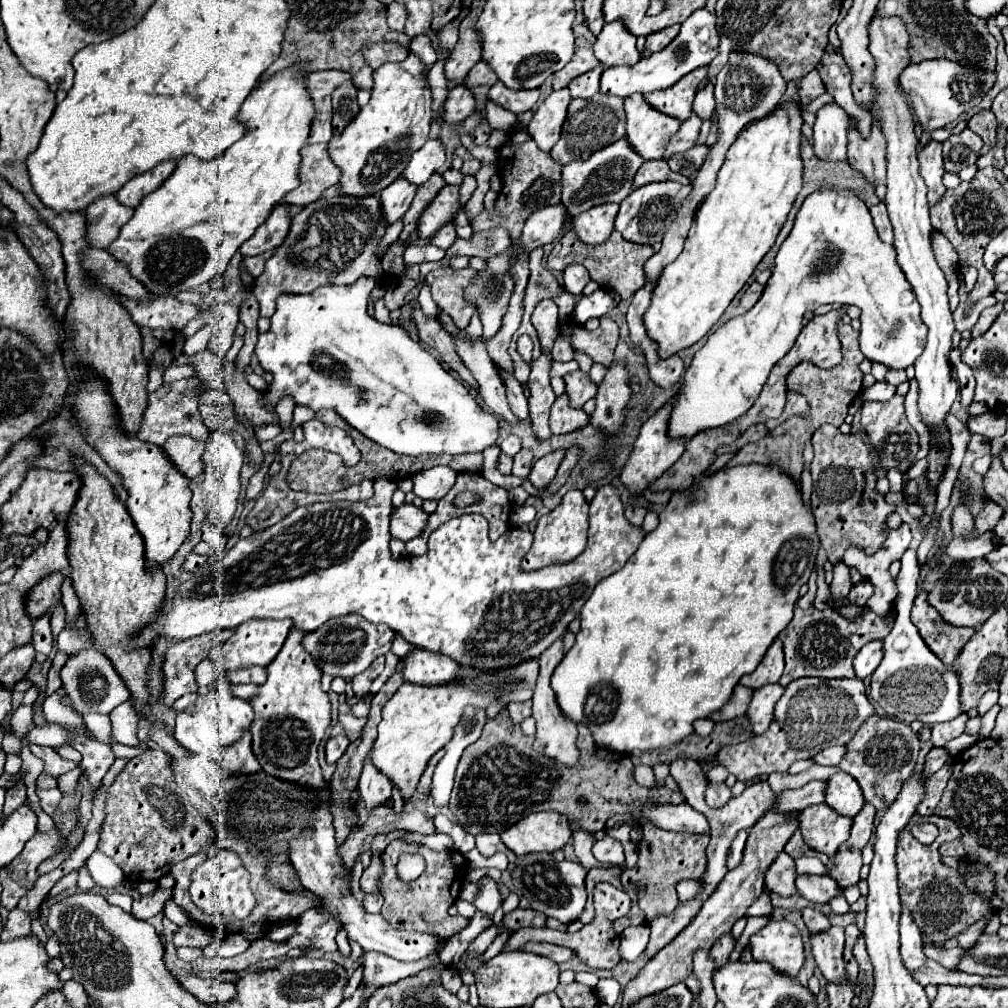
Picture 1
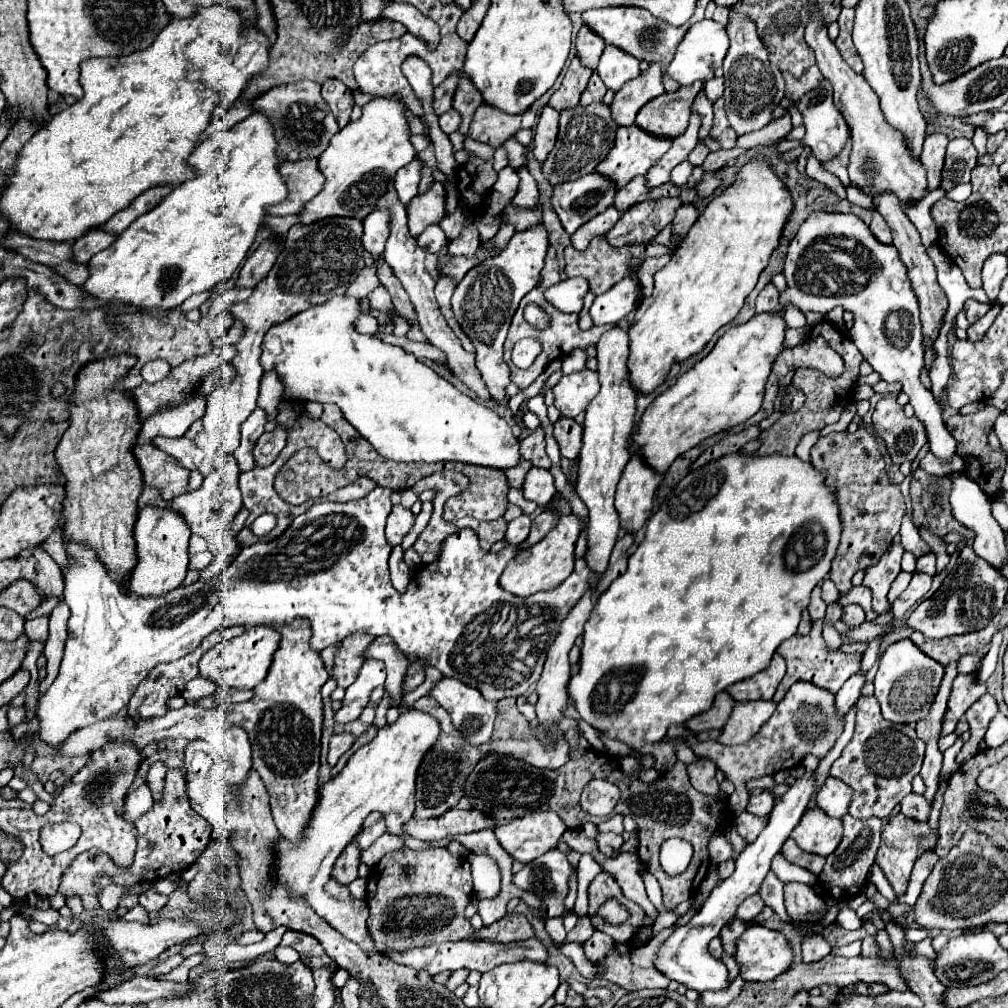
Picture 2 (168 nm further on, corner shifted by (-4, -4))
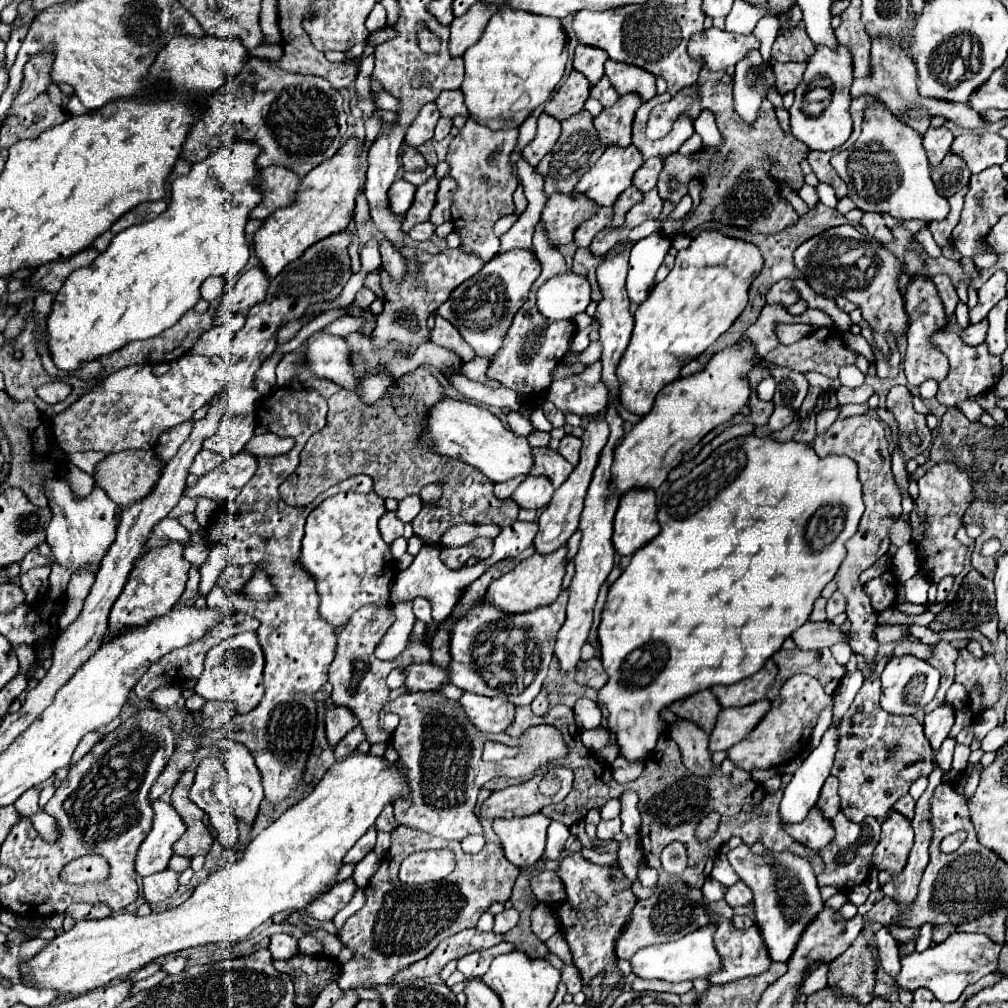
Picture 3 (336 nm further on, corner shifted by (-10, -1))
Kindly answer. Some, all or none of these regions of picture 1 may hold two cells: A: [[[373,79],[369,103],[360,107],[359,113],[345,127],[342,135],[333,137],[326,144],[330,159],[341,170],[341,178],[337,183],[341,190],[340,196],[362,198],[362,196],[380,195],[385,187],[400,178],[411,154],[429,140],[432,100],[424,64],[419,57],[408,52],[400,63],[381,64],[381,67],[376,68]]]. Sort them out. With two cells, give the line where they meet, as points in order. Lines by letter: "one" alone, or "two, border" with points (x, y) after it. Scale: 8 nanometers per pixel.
A: one

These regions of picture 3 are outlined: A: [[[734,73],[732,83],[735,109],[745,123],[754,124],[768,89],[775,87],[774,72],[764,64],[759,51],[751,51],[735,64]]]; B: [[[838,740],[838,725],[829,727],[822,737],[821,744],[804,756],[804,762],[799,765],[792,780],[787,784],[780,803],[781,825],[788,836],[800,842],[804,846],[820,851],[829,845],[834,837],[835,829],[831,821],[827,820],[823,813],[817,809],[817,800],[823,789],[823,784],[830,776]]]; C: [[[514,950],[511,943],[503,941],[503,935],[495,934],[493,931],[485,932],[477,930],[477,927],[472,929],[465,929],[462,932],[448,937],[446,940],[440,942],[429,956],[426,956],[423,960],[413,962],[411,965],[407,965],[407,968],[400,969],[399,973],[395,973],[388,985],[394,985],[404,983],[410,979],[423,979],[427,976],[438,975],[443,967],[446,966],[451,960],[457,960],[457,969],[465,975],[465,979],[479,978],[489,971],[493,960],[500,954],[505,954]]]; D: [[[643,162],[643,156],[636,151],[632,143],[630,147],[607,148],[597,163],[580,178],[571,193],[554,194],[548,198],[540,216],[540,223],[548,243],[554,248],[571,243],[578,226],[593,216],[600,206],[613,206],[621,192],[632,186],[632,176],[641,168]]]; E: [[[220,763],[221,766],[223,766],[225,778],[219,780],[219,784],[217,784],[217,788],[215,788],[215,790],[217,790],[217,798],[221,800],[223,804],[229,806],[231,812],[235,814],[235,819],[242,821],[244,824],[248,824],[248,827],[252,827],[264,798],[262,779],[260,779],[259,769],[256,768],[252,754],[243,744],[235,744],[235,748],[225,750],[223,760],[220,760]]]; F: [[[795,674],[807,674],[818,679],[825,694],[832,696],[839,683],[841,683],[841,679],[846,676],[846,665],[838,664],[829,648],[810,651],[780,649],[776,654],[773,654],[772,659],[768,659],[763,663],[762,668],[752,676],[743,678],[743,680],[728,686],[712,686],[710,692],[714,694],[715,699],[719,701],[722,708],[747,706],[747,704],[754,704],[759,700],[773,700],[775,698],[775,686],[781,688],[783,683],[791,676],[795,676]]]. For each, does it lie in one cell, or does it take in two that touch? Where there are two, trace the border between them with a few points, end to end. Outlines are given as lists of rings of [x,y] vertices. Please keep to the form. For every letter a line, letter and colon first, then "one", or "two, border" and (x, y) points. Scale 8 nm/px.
A: one
B: two, border (816, 805), (800, 821), (786, 823), (783, 826)
C: two, border (502, 941), (485, 949), (471, 951), (463, 955), (458, 961)
D: two, border (570, 193), (571, 196), (581, 194), (599, 206)
E: one
F: two, border (772, 659), (777, 673), (765, 693), (766, 698)

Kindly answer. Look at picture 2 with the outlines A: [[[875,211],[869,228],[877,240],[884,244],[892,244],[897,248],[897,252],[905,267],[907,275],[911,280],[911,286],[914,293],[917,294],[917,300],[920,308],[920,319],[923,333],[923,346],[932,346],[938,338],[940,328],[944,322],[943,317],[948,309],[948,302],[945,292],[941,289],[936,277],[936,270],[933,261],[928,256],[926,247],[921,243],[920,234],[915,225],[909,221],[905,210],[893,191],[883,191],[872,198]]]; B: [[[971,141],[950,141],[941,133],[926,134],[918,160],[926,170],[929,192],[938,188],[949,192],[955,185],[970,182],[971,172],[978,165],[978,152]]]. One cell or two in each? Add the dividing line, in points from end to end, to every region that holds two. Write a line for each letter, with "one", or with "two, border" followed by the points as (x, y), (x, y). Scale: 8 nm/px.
A: two, border (875, 209), (888, 226), (892, 243)
B: two, border (949, 140), (944, 154), (940, 187)

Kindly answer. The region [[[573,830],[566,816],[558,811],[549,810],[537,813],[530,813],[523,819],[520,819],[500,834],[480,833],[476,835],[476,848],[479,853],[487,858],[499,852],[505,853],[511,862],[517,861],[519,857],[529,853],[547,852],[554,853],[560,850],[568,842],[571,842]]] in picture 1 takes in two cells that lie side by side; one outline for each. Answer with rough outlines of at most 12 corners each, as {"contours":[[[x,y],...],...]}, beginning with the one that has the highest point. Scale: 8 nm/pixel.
{"contours":[[[530,813],[500,833],[522,857],[571,842],[566,816]],[[500,834],[476,835],[476,848],[485,858],[499,851],[511,862],[518,859]]]}

